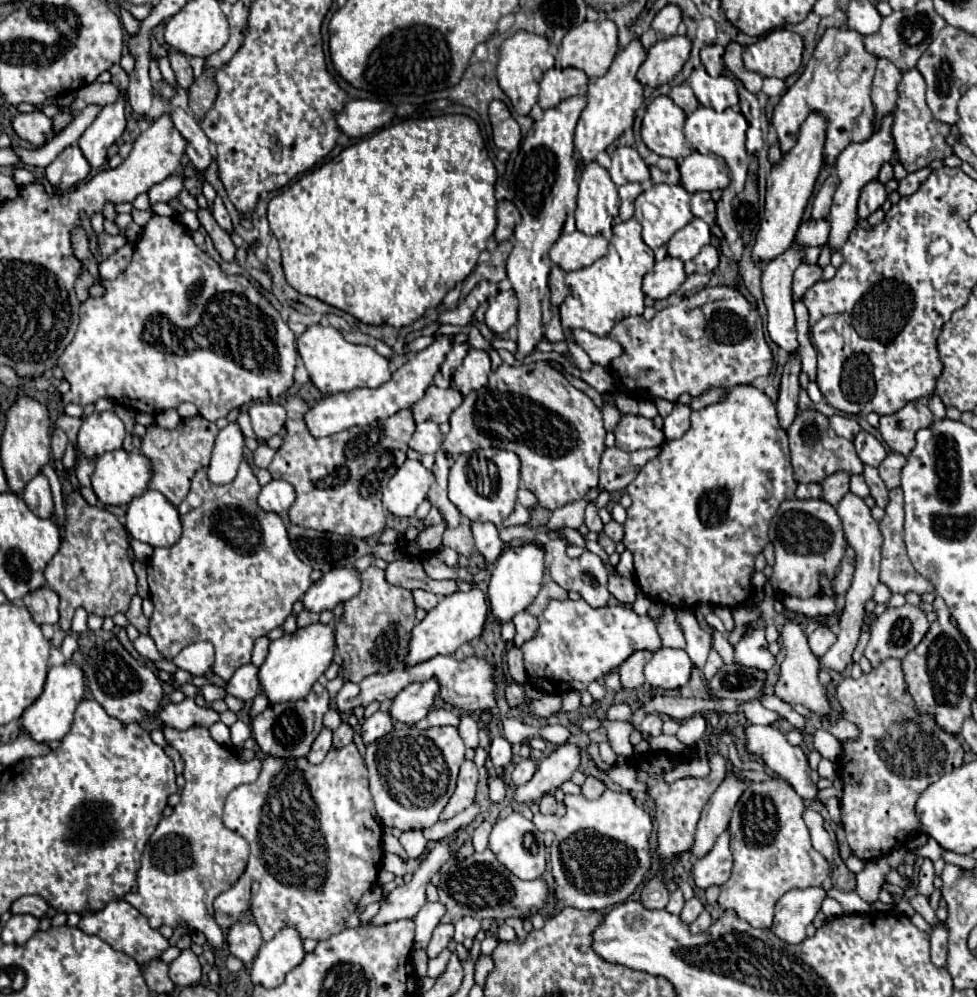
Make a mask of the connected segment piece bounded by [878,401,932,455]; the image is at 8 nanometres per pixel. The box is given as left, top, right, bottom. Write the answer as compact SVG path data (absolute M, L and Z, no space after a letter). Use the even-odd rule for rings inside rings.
M910 401L894 415L880 417L878 429L892 451L908 455L916 445L914 441L916 431L922 427L930 427L930 423L932 423L932 411L922 401Z

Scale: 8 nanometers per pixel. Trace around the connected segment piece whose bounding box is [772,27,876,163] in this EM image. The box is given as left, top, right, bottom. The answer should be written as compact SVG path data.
M828 27L818 41L804 73L774 107L772 125L778 131L782 153L786 153L796 143L798 127L810 111L818 111L828 119L824 145L826 163L834 163L840 151L846 149L852 141L868 139L872 135L874 117L874 105L870 101L870 85L874 71L876 55L868 55L868 51L864 51L862 35L856 35L856 31L848 31L848 27Z

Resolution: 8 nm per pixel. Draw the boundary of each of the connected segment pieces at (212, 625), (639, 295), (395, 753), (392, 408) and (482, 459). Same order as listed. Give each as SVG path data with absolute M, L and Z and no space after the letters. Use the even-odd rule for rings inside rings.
M242 461L236 479L222 487L212 485L206 477L206 469L200 469L192 479L190 493L178 505L182 521L180 541L172 547L156 547L146 567L150 599L154 603L148 635L154 639L156 649L166 659L174 659L186 645L196 641L210 641L216 649L212 671L224 681L228 681L240 665L250 663L254 639L266 635L274 627L280 627L292 613L294 601L300 599L312 585L312 567L304 565L296 557L280 517L276 513L266 513L256 505L258 493L258 479L246 461Z
M636 219L618 223L612 227L614 237L610 241L610 253L596 263L566 273L566 285L570 289L568 297L560 305L560 319L564 329L586 329L594 335L606 337L616 321L642 315L644 293L642 277L654 267L654 253L640 237L640 223Z
M402 725L390 731L388 735L380 737L376 743L370 743L366 747L366 767L368 767L368 779L370 779L370 793L376 803L376 813L382 819L382 825L386 827L398 827L400 831L410 829L426 829L432 827L442 809L446 807L448 799L454 793L458 767L464 761L466 745L462 737L458 735L456 727L418 727L418 725Z
M442 335L438 337L430 347L418 351L416 355L412 355L408 359L408 363L404 363L400 369L396 369L392 373L392 379L376 389L354 389L348 393L336 393L336 395L326 395L318 401L310 401L308 411L304 413L304 423L310 431L312 437L326 437L326 435L334 435L338 431L350 429L354 425L370 425L378 419L386 419L390 415L394 415L400 409L412 407L416 401L420 401L424 397L424 391L432 385L434 373L440 369L446 353L452 347L452 337L450 335Z
M478 449L472 453L458 455L450 467L448 499L458 507L458 511L470 521L494 523L496 527L514 511L518 499L520 481L520 461L514 453L502 449Z

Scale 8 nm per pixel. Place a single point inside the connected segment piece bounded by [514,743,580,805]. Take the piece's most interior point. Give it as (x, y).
(558, 767)

